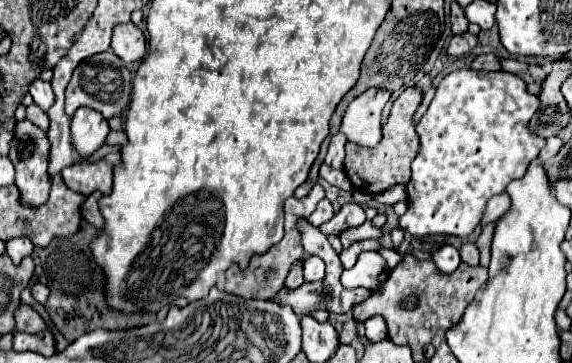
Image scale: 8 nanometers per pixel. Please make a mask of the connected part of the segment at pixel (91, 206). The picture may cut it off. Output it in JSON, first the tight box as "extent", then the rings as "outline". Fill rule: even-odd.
{"extent":[81,192,105,230],"outline":[[[93,192],[93,194],[85,200],[85,204],[81,206],[85,220],[87,220],[89,224],[93,224],[97,230],[101,230],[101,228],[105,226],[105,220],[101,218],[101,212],[99,212],[99,198],[101,198],[101,196],[103,196],[101,192]]]}

